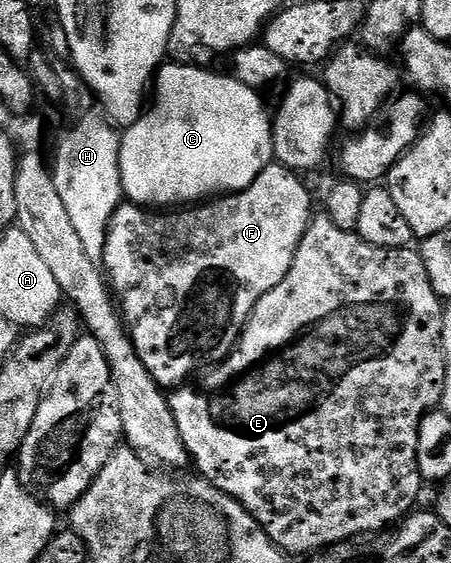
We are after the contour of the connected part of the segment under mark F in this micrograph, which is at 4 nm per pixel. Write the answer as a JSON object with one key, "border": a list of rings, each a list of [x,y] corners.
{"border":[[[274,162],[268,164],[257,175],[255,182],[251,182],[251,186],[247,186],[238,192],[230,192],[216,198],[206,199],[196,206],[185,206],[180,210],[150,210],[140,204],[123,202],[115,210],[115,214],[109,223],[109,233],[105,243],[103,272],[107,277],[107,284],[111,289],[112,295],[123,313],[123,323],[129,333],[129,337],[133,339],[133,345],[143,362],[143,366],[147,366],[151,378],[155,378],[155,382],[160,384],[162,389],[172,390],[184,385],[188,381],[185,379],[192,372],[199,371],[198,373],[200,373],[206,366],[213,366],[224,360],[232,352],[234,345],[237,344],[237,339],[241,336],[241,330],[249,321],[249,315],[255,310],[259,298],[263,294],[267,294],[275,286],[279,286],[279,282],[283,282],[287,270],[291,270],[291,262],[295,258],[299,242],[307,230],[309,221],[315,214],[313,196],[309,193],[308,186],[301,180],[304,179],[293,169],[285,164]]]}

